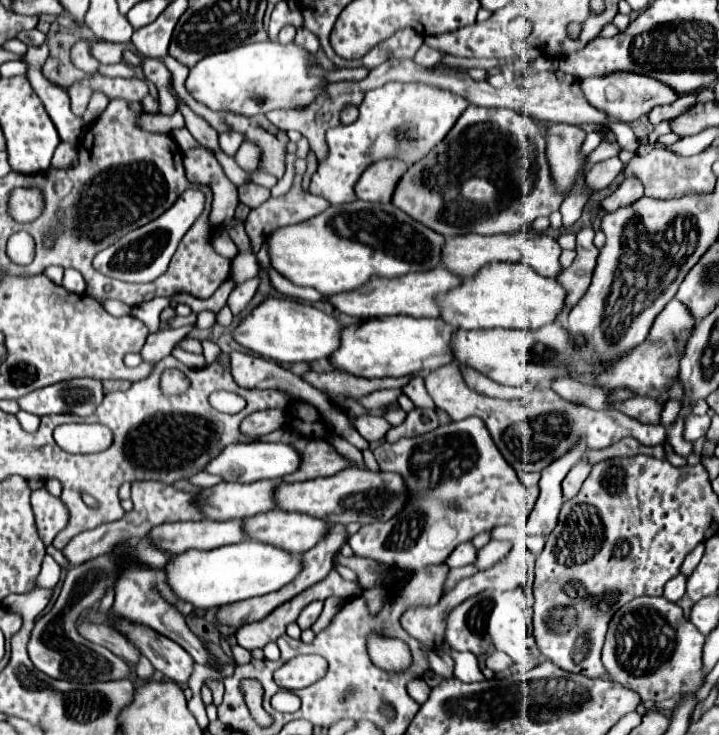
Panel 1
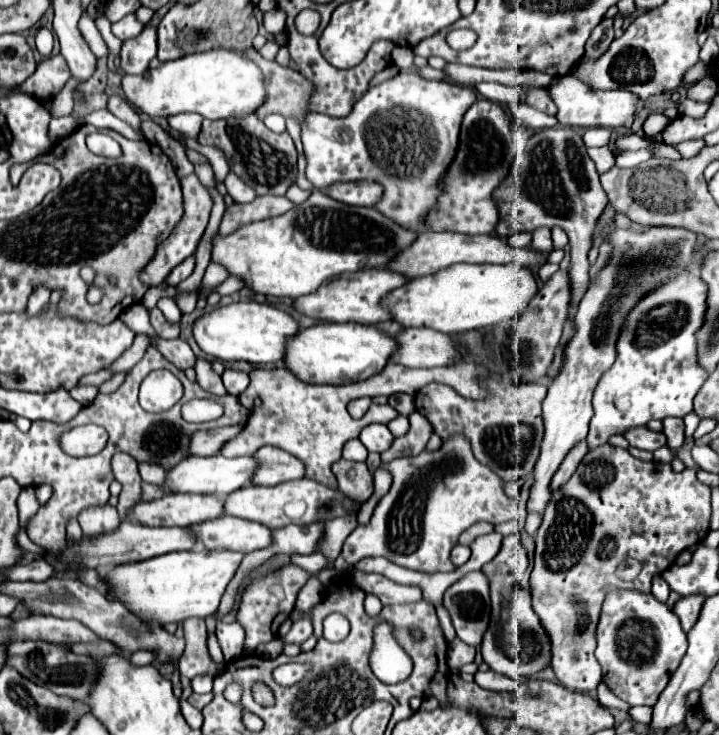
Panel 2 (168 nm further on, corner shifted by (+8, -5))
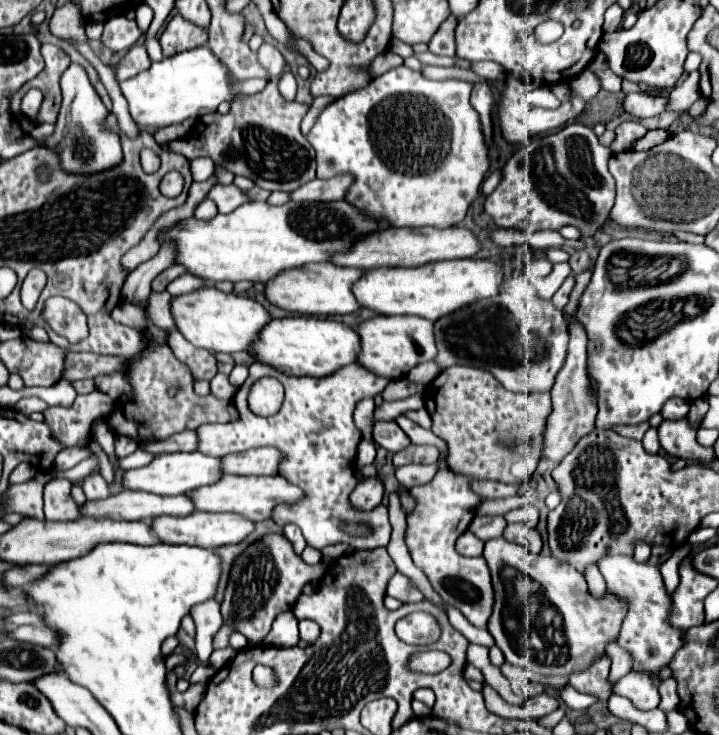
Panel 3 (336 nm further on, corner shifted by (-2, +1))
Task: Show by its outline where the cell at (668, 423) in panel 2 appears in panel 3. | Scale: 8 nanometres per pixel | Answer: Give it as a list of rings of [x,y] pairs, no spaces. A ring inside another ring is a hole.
[[[669,398],[661,408],[661,414],[667,420],[679,420],[679,416],[685,416],[687,412],[689,412],[689,402],[679,398]]]

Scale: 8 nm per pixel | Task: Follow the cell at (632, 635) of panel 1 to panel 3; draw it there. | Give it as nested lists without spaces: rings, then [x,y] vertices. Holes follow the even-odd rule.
[[[655,544],[651,558],[645,564],[635,562],[631,556],[603,556],[597,566],[607,582],[607,588],[611,592],[619,592],[619,596],[627,596],[631,600],[631,608],[627,614],[627,620],[623,620],[623,628],[619,634],[617,644],[623,646],[633,654],[633,670],[647,670],[651,672],[655,684],[659,686],[657,672],[659,668],[667,666],[671,662],[671,654],[675,654],[675,648],[683,644],[683,630],[669,624],[669,612],[671,612],[671,600],[665,590],[659,566],[671,556],[671,550],[665,546]]]

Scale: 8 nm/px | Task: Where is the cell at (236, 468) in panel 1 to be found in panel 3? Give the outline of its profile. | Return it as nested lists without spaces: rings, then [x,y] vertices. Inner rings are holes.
[[[189,452],[189,454],[159,454],[155,456],[147,466],[125,470],[123,472],[123,488],[125,490],[143,490],[159,496],[175,496],[185,494],[189,490],[195,490],[199,486],[213,484],[213,480],[219,480],[221,468],[219,458],[203,456],[201,452]]]

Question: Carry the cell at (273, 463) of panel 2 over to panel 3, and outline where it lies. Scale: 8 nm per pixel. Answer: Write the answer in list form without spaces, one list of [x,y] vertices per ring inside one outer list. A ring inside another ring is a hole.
[[[255,448],[241,454],[227,454],[221,458],[221,470],[227,474],[255,474],[273,476],[277,472],[281,452],[275,448]]]

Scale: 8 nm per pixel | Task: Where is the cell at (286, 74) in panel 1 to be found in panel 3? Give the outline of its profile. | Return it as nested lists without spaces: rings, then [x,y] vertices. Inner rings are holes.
[[[199,46],[195,50],[187,50],[175,54],[171,58],[163,58],[161,62],[153,62],[147,70],[119,84],[121,94],[129,104],[131,118],[147,128],[161,130],[171,124],[179,124],[187,118],[199,118],[217,110],[217,106],[225,100],[233,100],[241,94],[255,94],[267,86],[267,80],[235,80],[233,88],[229,88],[227,66],[219,62],[207,46]]]

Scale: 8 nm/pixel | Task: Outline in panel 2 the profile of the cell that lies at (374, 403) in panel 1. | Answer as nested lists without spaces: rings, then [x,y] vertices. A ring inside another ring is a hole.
[[[362,397],[361,400],[353,400],[348,404],[347,410],[353,418],[361,418],[369,406],[373,404],[373,400],[370,397]]]

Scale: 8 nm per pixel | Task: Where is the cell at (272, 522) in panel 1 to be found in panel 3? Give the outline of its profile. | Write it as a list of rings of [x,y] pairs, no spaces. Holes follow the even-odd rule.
[[[191,512],[187,516],[157,516],[151,522],[151,532],[165,544],[187,544],[199,548],[217,548],[223,544],[235,544],[253,532],[255,524],[243,516],[235,514],[209,514]]]

